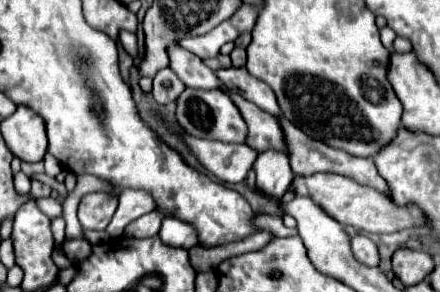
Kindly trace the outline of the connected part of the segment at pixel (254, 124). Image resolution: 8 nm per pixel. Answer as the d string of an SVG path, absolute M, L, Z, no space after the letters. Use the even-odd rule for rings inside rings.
M221 85L221 89L225 93L231 95L231 99L237 103L237 109L241 111L241 117L247 123L249 129L249 139L245 141L245 145L249 145L255 151L267 151L267 149L277 149L277 151L285 151L285 139L283 139L283 131L279 121L269 115L267 111L257 109L253 103L249 103L247 99L243 99L241 95L225 89Z

